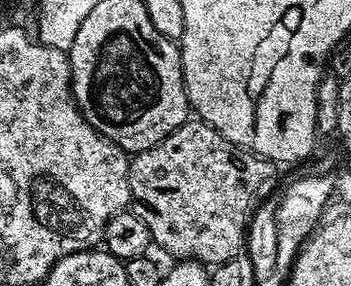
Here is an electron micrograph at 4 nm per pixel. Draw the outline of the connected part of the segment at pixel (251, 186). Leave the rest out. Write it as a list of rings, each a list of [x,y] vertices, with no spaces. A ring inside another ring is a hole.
[[[192,118],[150,150],[135,153],[128,166],[128,177],[134,213],[146,224],[153,245],[176,256],[172,258],[177,261],[198,260],[205,266],[217,266],[241,255],[252,214],[273,195],[279,171],[276,161],[231,144],[218,130]]]

